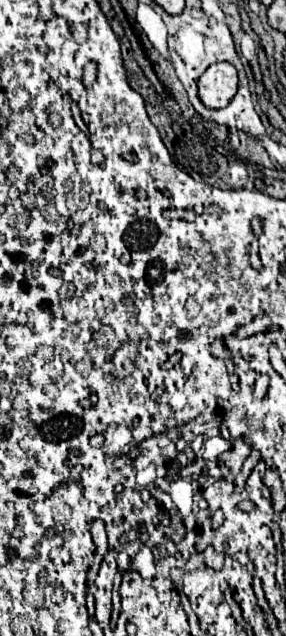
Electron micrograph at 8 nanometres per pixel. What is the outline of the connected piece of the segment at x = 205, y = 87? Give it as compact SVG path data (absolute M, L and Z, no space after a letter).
M214 63L198 81L200 99L210 109L226 107L238 89L236 67L230 63Z

